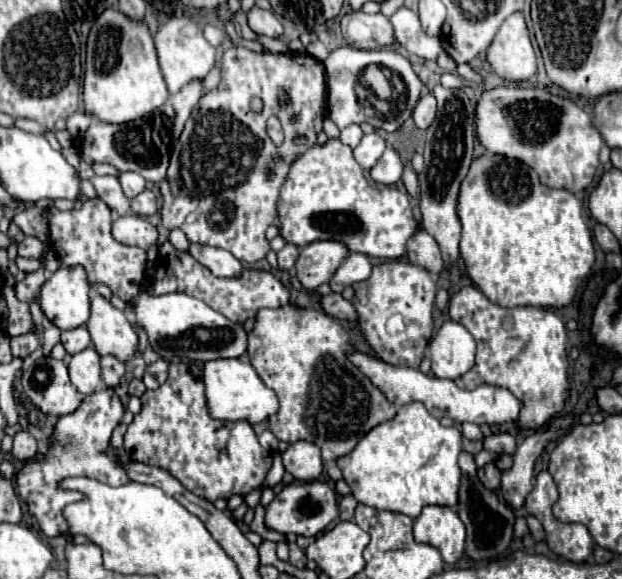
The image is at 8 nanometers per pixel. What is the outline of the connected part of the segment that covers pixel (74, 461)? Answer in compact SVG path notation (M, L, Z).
M103 389L103 391L97 391L89 397L85 397L75 413L59 417L59 421L55 425L55 439L49 439L51 447L49 447L47 457L43 457L43 461L25 463L25 467L17 473L19 497L27 501L31 515L37 519L37 523L45 535L49 535L49 537L67 535L69 527L61 515L61 509L67 503L85 499L85 495L81 495L77 491L57 489L57 483L61 479L83 475L83 477L99 479L107 485L123 485L129 481L125 469L113 467L113 459L105 453L109 447L111 433L119 425L123 411L125 409L123 409L117 393L111 389Z

